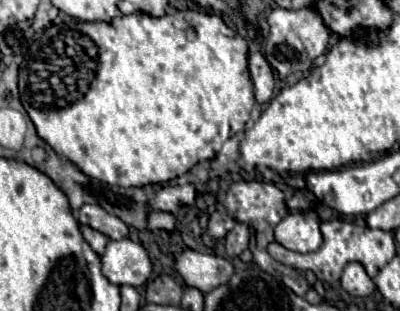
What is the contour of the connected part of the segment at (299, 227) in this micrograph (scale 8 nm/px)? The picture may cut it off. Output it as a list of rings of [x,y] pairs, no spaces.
[[[313,211],[288,213],[274,229],[276,241],[296,253],[310,253],[322,245],[320,219]]]

